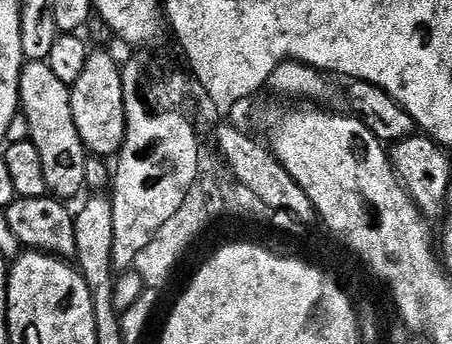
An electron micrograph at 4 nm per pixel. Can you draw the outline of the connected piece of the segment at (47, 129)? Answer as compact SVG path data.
M27 62L23 66L22 76L20 77L18 101L20 114L28 117L30 142L36 145L36 149L42 158L47 192L53 195L55 199L70 201L73 195L78 195L81 191L84 191L86 187L86 168L88 166L87 149L80 141L80 133L76 133L76 121L72 121L70 87L64 81L60 81L60 77L56 77L56 73L52 73L49 62Z

